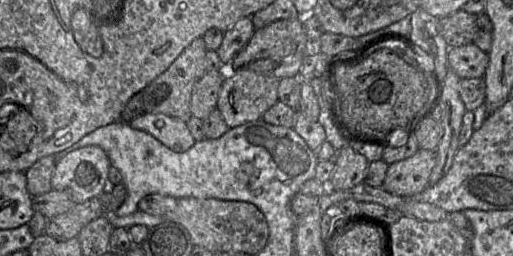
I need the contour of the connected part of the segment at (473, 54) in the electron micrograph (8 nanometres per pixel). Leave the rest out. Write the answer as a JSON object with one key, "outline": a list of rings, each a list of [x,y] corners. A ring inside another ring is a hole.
{"outline":[[[474,43],[459,47],[449,47],[447,53],[448,68],[459,78],[484,77],[488,63],[488,53],[482,51]]]}

